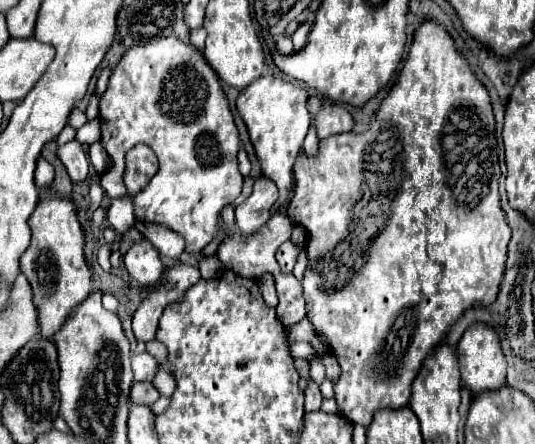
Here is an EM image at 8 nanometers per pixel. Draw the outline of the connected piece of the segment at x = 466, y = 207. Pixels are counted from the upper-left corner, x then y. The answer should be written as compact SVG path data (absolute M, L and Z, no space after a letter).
M424 20L420 28L414 32L414 42L410 46L404 68L400 70L398 80L388 92L388 96L382 100L370 124L370 130L364 134L338 134L320 140L318 152L314 156L306 156L304 152L300 152L292 174L296 186L294 186L292 202L288 204L286 212L294 222L298 222L298 226L302 226L308 232L306 252L310 266L306 268L302 282L304 298L306 298L306 318L312 322L316 334L326 340L330 352L338 358L338 364L342 368L340 382L334 386L338 412L344 414L350 422L368 428L374 412L382 408L402 408L408 404L410 384L416 378L422 360L444 338L444 334L458 320L458 316L474 304L488 306L490 302L494 302L498 294L498 286L504 276L508 242L510 242L510 226L504 218L504 210L500 208L500 196L498 196L500 166L496 154L494 114L492 114L488 90L476 78L476 74L472 74L470 64L456 50L456 44L452 36L446 32L446 28L436 20Z

